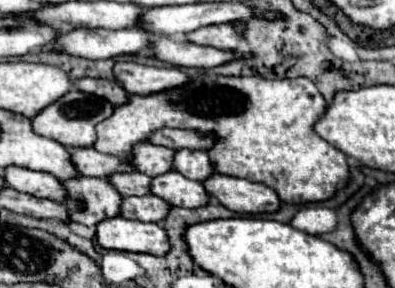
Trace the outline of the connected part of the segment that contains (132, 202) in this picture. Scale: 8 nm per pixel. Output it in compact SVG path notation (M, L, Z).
M156 195L124 197L124 203L122 203L122 217L136 219L136 221L162 221L166 219L168 211L170 211L170 205Z

